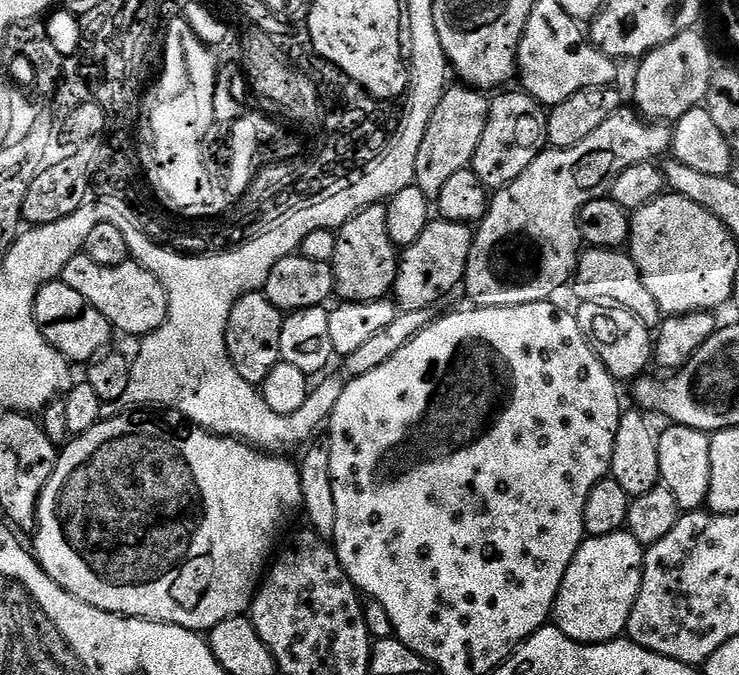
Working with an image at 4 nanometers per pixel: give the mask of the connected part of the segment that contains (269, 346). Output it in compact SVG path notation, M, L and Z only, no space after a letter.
M263 291L251 292L238 302L234 302L234 310L230 310L230 318L226 326L226 350L230 354L230 362L234 362L234 370L246 378L246 382L260 386L274 366L281 363L280 347L282 346L282 326L285 313L279 312L264 297Z

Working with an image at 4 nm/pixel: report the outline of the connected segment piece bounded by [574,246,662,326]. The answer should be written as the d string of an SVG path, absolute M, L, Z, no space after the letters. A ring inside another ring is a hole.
M585 247L580 253L580 261L576 263L575 284L577 301L586 304L607 302L617 308L624 308L627 312L633 312L642 323L649 326L661 323L662 313L658 302L654 302L654 294L646 290L646 282L642 282L640 272L636 269L636 263L627 251Z

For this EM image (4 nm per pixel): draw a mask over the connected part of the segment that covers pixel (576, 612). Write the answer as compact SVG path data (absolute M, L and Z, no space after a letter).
M627 530L605 536L588 536L574 554L566 570L566 578L562 578L551 614L554 627L579 644L606 644L610 640L621 639L627 633L634 602L638 602L638 594L642 590L645 551L645 545L640 544L638 538L631 536Z

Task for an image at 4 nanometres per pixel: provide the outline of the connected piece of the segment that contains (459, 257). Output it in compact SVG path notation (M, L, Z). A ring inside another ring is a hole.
M443 218L433 219L410 247L399 253L400 265L396 275L394 299L405 312L435 309L436 303L447 292L461 287L468 255L472 249L473 229L466 224L450 222Z

